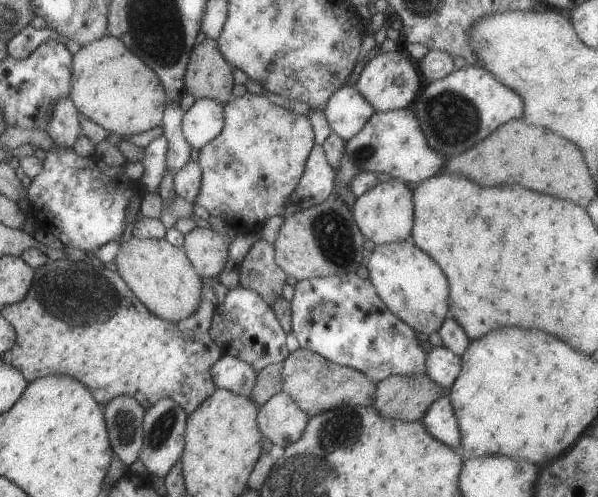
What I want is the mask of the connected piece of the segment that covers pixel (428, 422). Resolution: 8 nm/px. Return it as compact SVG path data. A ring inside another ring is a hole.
M447 393L436 398L427 407L421 422L434 439L445 443L463 457L457 419L454 415L451 399Z

